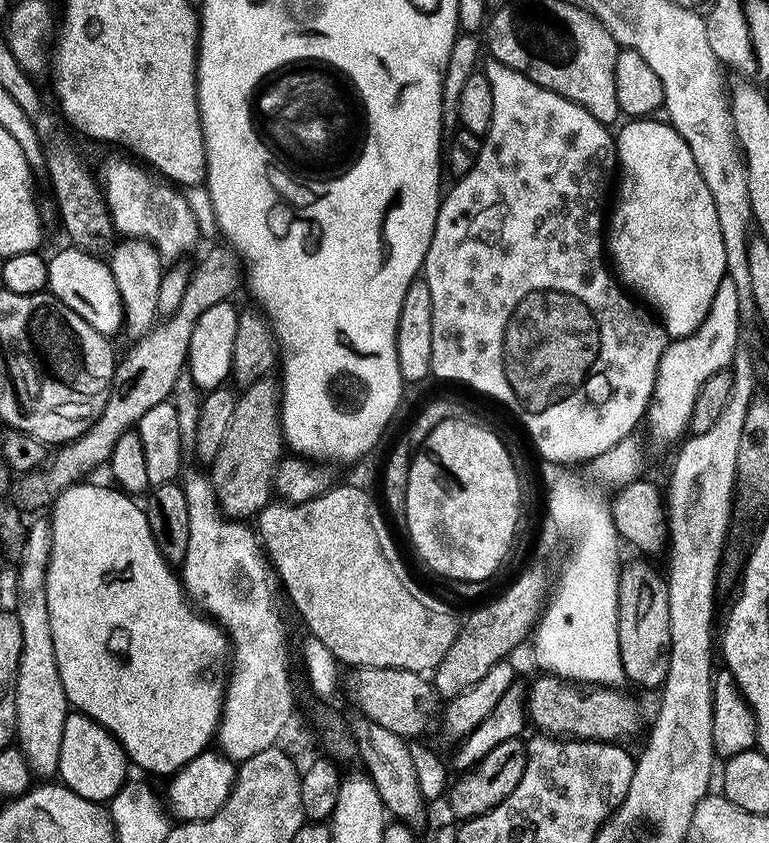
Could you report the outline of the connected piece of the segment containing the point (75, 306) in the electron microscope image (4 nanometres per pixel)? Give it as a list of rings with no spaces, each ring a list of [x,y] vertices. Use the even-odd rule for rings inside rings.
[[[66,246],[61,252],[54,253],[48,260],[47,291],[57,296],[66,306],[70,306],[70,310],[74,310],[78,318],[86,318],[86,322],[90,322],[90,326],[94,326],[94,330],[98,330],[103,336],[115,337],[115,332],[118,330],[120,332],[125,323],[124,307],[121,304],[118,286],[115,284],[109,265],[99,255],[86,253],[83,249],[73,246]]]

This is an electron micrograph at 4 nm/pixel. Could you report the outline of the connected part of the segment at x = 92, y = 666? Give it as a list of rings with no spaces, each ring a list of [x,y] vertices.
[[[77,482],[71,484],[69,488],[64,488],[56,495],[56,499],[53,500],[50,504],[50,525],[51,525],[51,544],[49,546],[49,556],[48,556],[48,568],[45,571],[45,594],[46,594],[46,606],[49,610],[50,616],[50,629],[53,635],[54,640],[54,654],[57,655],[57,664],[58,664],[58,674],[61,675],[62,686],[65,687],[66,698],[68,699],[69,705],[77,713],[84,713],[90,719],[93,719],[94,722],[100,723],[102,727],[106,730],[112,732],[113,736],[116,737],[118,743],[124,748],[124,752],[129,761],[133,765],[136,764],[140,768],[145,768],[148,772],[153,772],[156,776],[164,776],[163,778],[171,777],[173,772],[180,771],[181,768],[184,768],[190,763],[195,756],[200,756],[204,751],[213,743],[214,737],[217,735],[217,728],[220,725],[221,713],[224,710],[224,695],[222,691],[222,680],[220,684],[220,672],[227,673],[230,668],[230,641],[228,636],[225,633],[225,630],[216,623],[215,620],[209,618],[203,611],[194,609],[193,601],[190,599],[187,592],[184,591],[184,585],[182,583],[181,577],[178,575],[177,569],[173,565],[169,564],[165,560],[163,554],[159,550],[159,546],[155,542],[154,534],[151,533],[150,522],[147,520],[147,514],[145,509],[137,502],[131,495],[128,495],[123,490],[117,490],[115,487],[112,488],[103,488],[100,484],[88,484],[89,482]]]

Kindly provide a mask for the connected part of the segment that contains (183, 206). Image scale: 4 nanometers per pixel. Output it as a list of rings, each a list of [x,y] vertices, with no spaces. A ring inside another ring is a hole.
[[[131,159],[128,160],[114,161],[105,170],[105,182],[102,182],[115,231],[124,238],[151,241],[164,258],[180,256],[183,252],[190,251],[196,240],[201,239],[201,234],[200,224],[190,210],[187,195],[143,167],[140,169],[131,164],[134,163]]]

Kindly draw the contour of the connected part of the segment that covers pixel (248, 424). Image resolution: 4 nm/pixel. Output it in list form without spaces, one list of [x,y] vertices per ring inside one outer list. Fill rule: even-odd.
[[[272,378],[254,382],[237,397],[221,449],[210,465],[216,501],[221,512],[229,518],[255,517],[273,499],[276,471],[286,456],[286,433],[280,419],[281,403],[281,389]]]

